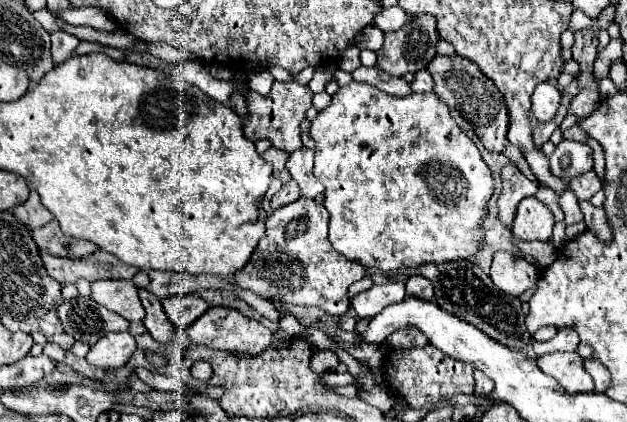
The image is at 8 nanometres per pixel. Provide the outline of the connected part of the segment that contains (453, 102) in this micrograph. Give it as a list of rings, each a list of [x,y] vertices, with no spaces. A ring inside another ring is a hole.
[[[436,56],[428,64],[428,72],[434,76],[436,82],[436,96],[448,104],[450,108],[456,108],[474,128],[476,136],[484,144],[488,152],[502,154],[506,148],[506,128],[510,126],[510,116],[506,112],[506,102],[502,100],[502,92],[494,86],[494,82],[486,76],[482,76],[480,68],[462,58],[462,56]]]

